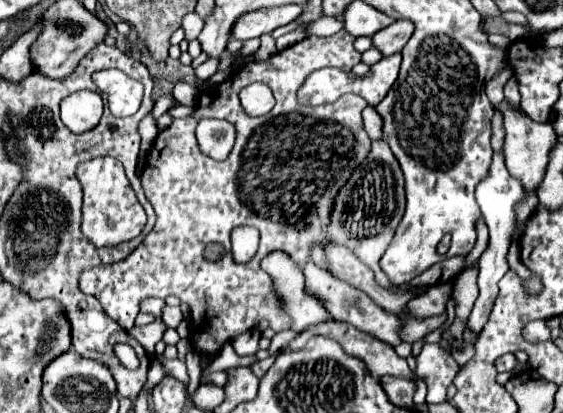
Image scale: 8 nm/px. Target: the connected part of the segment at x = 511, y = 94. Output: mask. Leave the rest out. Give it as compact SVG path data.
M512 75L509 80L507 81L505 87L504 87L504 96L507 100L509 100L509 103L512 106L515 106L517 110L521 110L520 107L520 93L518 90L518 82L516 75Z

